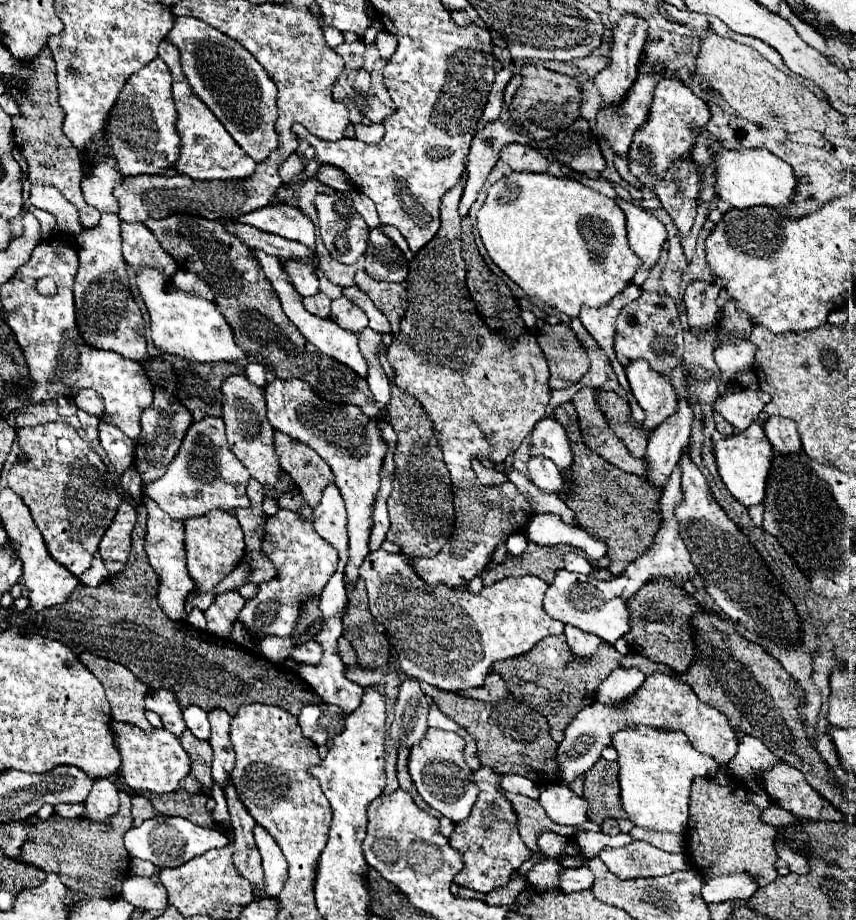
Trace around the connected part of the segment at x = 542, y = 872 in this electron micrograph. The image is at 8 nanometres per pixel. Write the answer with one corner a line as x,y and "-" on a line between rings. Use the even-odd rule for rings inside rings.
544,859
540,863
536,863
530,871
528,871
528,883
536,885
536,889
540,891
548,891
548,889
558,889
558,873
562,871
560,863

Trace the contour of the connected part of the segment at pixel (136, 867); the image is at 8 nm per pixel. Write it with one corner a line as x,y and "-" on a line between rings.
132,859
130,861
130,871
136,873
136,875
150,875
150,877
158,877
158,869
148,863
148,861
138,861
138,859

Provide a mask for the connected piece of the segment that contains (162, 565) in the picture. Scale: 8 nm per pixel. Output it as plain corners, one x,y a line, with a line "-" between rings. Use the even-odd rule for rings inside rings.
142,497
142,503
148,509
148,535
146,535
146,553
148,553
148,561
154,567
160,587
158,587
158,603
162,607
162,611
172,617
172,621
184,621
188,617
186,609
184,609
184,601
186,595
194,589
194,579
188,573
186,567
186,557
184,557
184,521
176,521
172,517
168,517
168,513
164,513
160,509
160,505
156,505
156,501
152,501
150,497

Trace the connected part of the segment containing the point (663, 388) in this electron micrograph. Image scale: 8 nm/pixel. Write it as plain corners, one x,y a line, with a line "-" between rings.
632,361
626,369
626,377
632,387
632,395
646,413
642,429
654,431
668,417
672,417
672,413
676,413
678,395
674,387
668,377
652,373
646,361

